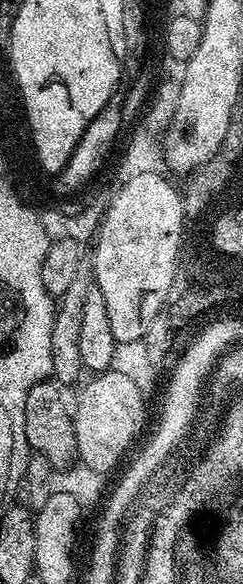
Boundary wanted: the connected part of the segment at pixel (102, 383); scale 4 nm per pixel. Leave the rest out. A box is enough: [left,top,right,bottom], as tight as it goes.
[72,367,148,474]

